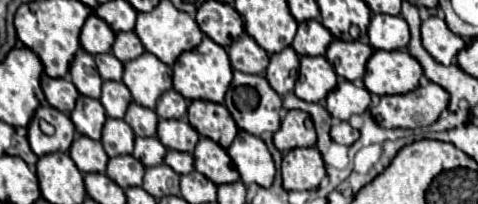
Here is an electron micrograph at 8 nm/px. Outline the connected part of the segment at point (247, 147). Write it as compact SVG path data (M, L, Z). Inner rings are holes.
M238 131L234 143L228 147L228 153L244 185L250 185L250 183L256 183L260 187L272 185L276 167L266 143L260 137Z

